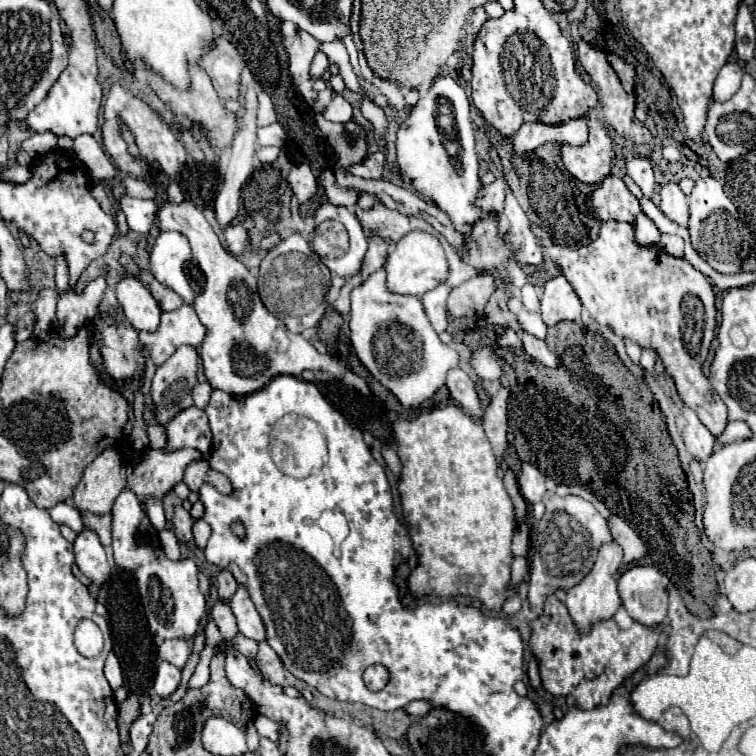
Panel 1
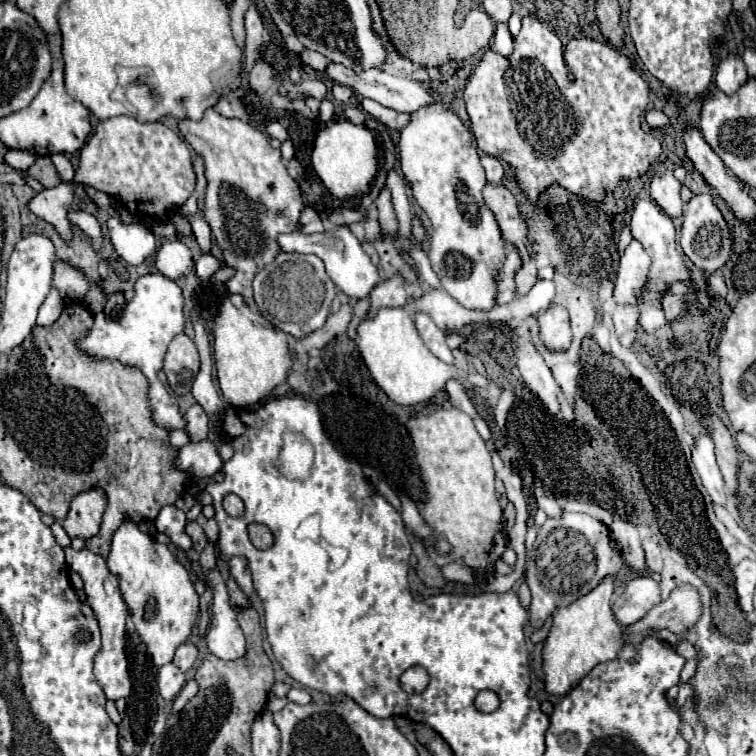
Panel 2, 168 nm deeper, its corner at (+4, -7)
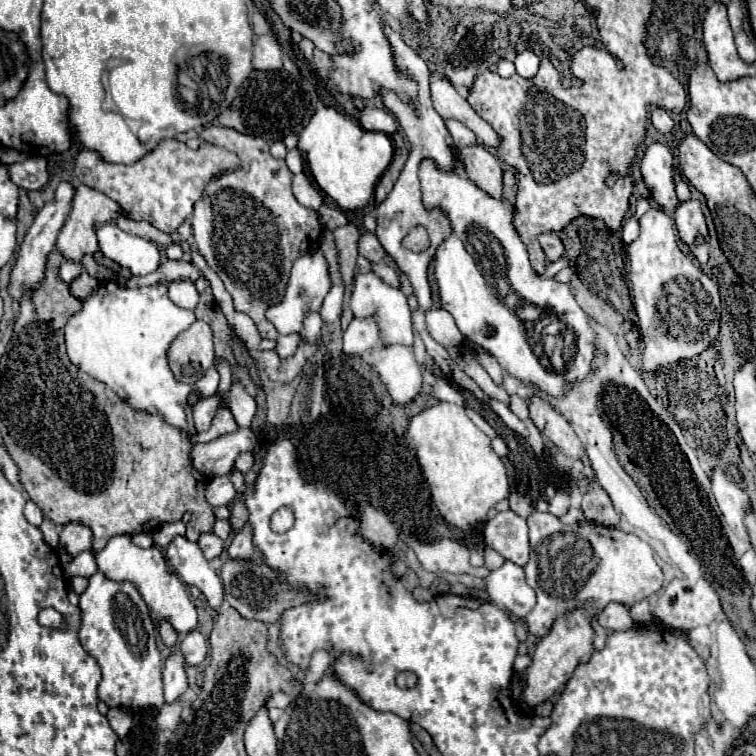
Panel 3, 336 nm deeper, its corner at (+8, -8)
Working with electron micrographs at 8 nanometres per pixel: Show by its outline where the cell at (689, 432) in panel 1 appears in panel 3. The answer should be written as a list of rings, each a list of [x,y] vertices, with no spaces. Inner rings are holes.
[[[714,467],[710,473],[710,483],[712,483],[712,493],[718,501],[718,507],[724,515],[724,519],[728,521],[728,525],[736,531],[736,535],[740,535],[742,539],[748,541],[748,533],[746,527],[742,523],[744,513],[750,505],[750,499],[746,495],[746,491],[742,491],[740,487],[736,487],[736,483],[732,483],[722,467]]]

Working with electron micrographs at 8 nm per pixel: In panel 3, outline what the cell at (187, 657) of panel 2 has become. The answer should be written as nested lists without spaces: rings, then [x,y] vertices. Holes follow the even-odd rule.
[[[190,631],[188,635],[184,635],[178,649],[180,649],[180,653],[182,653],[182,657],[186,659],[188,665],[204,663],[206,653],[208,653],[208,645],[198,631]]]

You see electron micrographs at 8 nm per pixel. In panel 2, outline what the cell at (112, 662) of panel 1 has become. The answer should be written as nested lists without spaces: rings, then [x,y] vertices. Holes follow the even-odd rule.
[[[70,546],[64,548],[66,554],[66,562],[70,566],[72,572],[78,572],[84,580],[84,592],[86,592],[86,602],[90,604],[90,608],[94,610],[94,616],[100,624],[100,634],[102,634],[102,646],[100,652],[94,658],[94,674],[96,680],[100,682],[104,694],[108,700],[120,700],[120,698],[128,698],[132,694],[132,680],[130,680],[130,672],[128,672],[128,656],[126,656],[126,618],[130,616],[130,610],[120,594],[120,586],[116,576],[106,568],[106,562],[102,556],[90,552],[88,548],[76,552]]]

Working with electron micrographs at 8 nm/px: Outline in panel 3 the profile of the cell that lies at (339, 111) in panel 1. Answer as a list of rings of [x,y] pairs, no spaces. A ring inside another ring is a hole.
[[[366,107],[360,111],[360,125],[366,129],[366,131],[382,131],[386,135],[394,133],[396,131],[396,121],[394,117],[384,111],[384,109],[376,109],[376,107]]]

